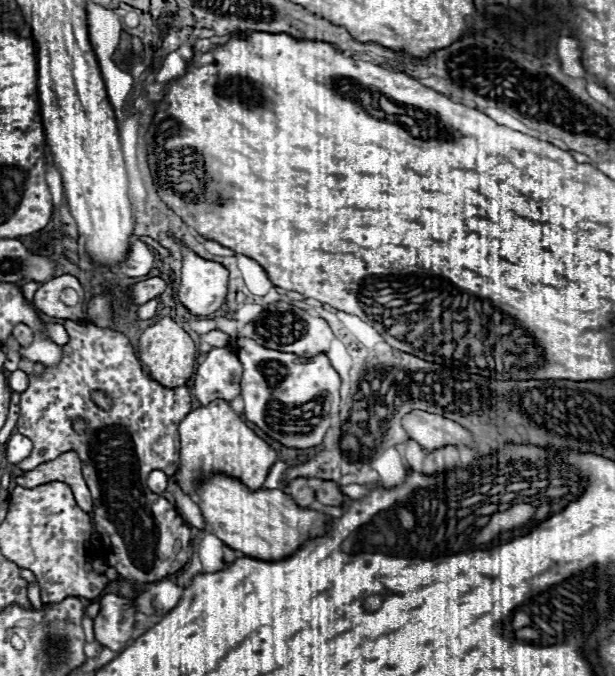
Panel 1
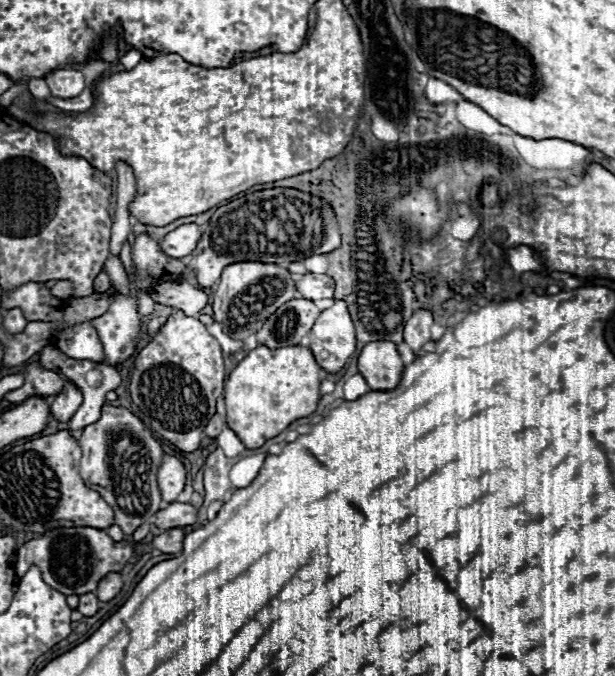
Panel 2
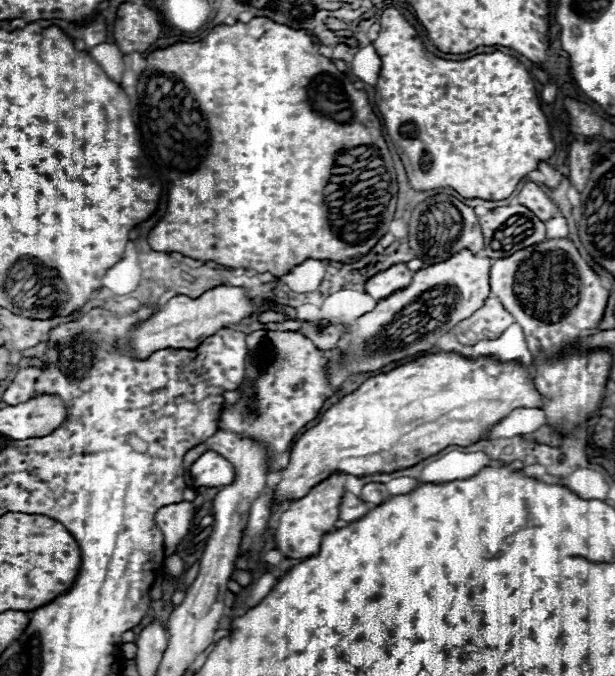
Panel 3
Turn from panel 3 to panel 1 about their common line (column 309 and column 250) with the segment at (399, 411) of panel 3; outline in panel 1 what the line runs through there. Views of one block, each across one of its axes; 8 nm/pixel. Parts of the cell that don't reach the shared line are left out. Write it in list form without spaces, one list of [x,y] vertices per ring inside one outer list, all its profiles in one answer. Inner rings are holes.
[[[214,400],[208,406],[192,410],[180,422],[178,432],[180,464],[176,470],[176,484],[188,496],[194,496],[200,482],[208,480],[214,474],[226,474],[230,478],[236,478],[252,492],[260,490],[270,472],[270,466],[276,462],[276,452],[262,438],[258,438],[224,400]]]

